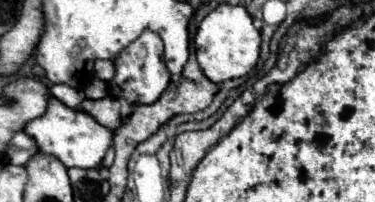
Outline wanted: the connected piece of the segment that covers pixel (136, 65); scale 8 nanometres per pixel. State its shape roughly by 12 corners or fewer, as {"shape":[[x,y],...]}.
{"shape":[[144,30],[114,60],[108,94],[152,104],[168,88],[162,38]]}

